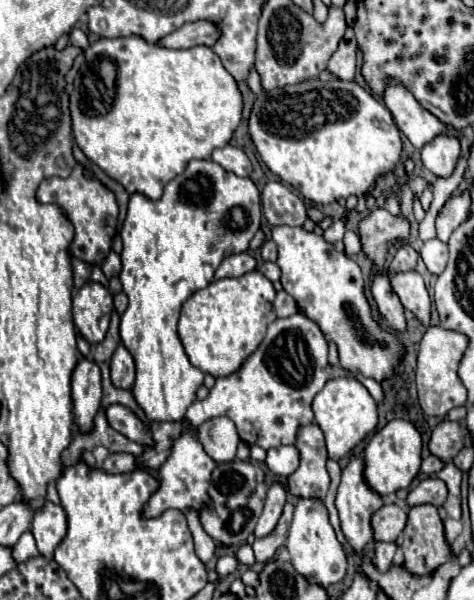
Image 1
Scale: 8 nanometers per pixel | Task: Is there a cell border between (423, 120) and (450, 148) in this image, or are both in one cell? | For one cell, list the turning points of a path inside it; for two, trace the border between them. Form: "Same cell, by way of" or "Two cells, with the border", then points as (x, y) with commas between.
Two cells, with the border (421, 149), (424, 146), (427, 146), (434, 138), (440, 136), (454, 137), (460, 141)

